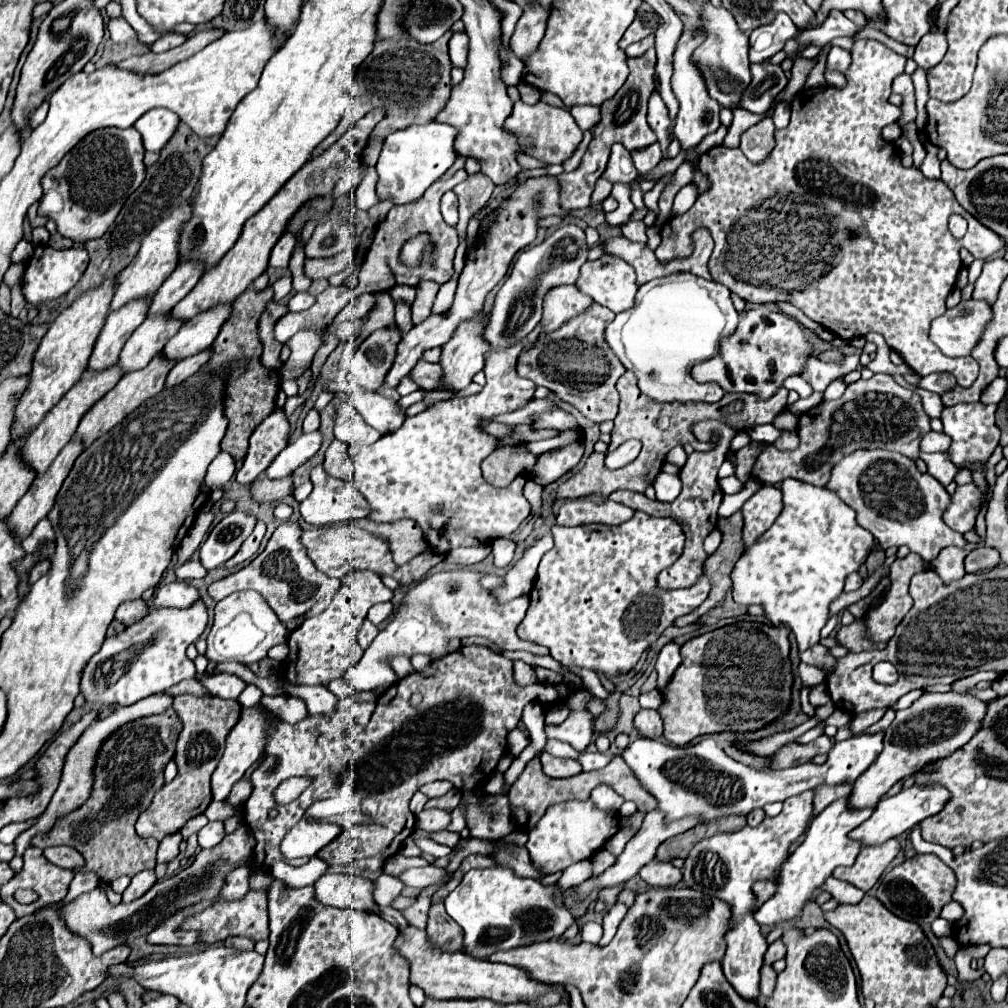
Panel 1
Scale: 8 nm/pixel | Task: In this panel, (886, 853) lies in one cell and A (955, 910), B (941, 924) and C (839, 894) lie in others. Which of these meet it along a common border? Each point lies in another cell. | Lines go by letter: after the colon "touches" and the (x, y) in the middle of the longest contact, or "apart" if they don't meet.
A: apart
B: apart
C: touches (848, 883)

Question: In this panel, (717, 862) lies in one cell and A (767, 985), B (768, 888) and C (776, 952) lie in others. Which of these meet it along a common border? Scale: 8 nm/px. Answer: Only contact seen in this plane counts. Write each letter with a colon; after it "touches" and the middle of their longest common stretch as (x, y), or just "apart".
A: touches (759, 982)
B: touches (755, 892)
C: touches (764, 954)

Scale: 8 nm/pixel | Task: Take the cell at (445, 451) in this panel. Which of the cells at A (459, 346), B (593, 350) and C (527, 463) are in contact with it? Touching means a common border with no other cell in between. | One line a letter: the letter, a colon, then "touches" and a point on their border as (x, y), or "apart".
A: touches (484, 360)
B: touches (522, 376)
C: touches (491, 483)

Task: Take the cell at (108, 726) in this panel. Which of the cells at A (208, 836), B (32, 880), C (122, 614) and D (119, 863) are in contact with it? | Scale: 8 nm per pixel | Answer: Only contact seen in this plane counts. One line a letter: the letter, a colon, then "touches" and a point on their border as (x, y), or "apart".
A: apart
B: touches (26, 849)
C: apart
D: touches (94, 772)

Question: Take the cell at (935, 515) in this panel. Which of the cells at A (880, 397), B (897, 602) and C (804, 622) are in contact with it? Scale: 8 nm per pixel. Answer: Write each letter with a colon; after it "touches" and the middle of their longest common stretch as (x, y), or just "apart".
A: touches (868, 448)
B: touches (920, 557)
C: touches (852, 509)

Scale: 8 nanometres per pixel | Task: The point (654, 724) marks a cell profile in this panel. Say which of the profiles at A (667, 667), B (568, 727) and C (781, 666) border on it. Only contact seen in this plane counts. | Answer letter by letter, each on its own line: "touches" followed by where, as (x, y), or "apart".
A: apart
B: apart
C: touches (662, 723)

